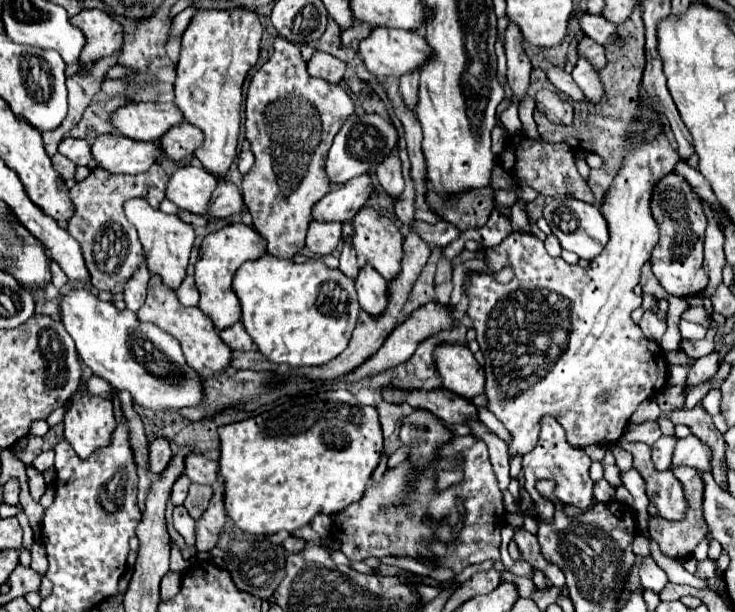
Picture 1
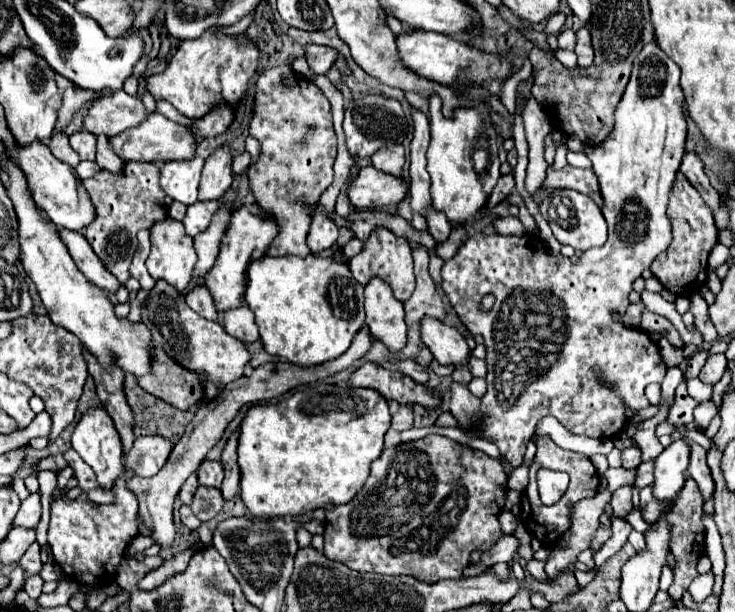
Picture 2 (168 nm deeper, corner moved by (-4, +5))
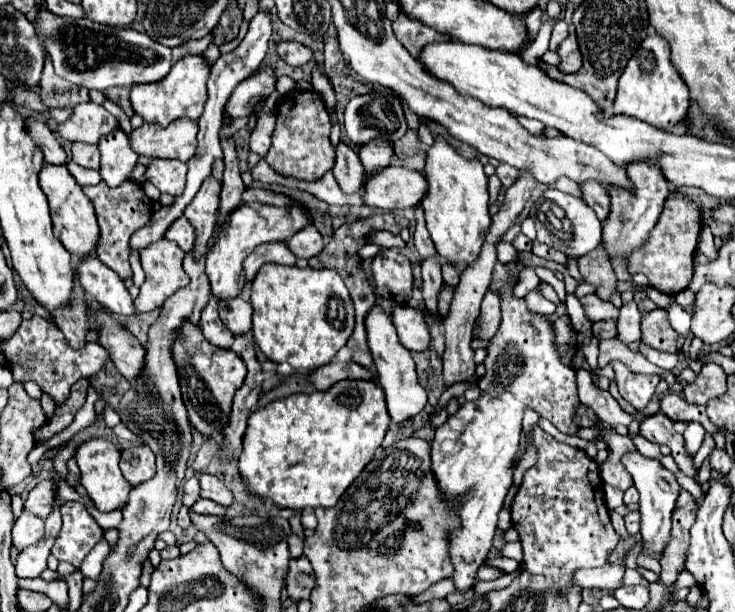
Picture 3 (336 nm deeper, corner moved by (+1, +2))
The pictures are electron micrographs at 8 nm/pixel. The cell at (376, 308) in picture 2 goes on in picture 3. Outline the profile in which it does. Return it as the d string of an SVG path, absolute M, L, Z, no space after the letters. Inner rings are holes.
M373 306L371 308L371 312L367 314L367 320L365 320L365 326L367 326L369 350L373 354L373 362L375 362L377 374L379 374L379 384L385 390L385 396L387 396L389 414L391 414L393 422L403 424L405 420L411 420L413 416L417 416L425 408L427 392L417 380L415 362L411 358L411 352L405 346L399 344L397 330L395 330L391 318L383 312L381 306Z

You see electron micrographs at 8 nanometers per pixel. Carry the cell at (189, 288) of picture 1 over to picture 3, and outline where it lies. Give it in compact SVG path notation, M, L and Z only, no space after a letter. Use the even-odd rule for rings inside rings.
M211 296L207 308L205 308L203 314L201 314L201 324L199 324L199 326L201 326L203 336L205 336L213 346L231 350L235 336L233 336L233 332L229 332L229 330L225 328L225 324L221 322L221 318L219 318L219 314L217 314L217 302L219 302L219 300L217 300L215 296Z

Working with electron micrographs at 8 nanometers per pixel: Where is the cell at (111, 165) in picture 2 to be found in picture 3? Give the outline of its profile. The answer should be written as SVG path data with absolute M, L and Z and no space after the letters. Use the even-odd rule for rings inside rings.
M115 130L99 140L101 152L101 178L105 184L117 188L125 182L137 162L137 154L129 144L129 138L123 130Z

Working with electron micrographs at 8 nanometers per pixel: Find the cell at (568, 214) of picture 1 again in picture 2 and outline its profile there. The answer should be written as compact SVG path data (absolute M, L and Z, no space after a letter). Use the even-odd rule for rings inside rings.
M554 189L550 195L540 203L540 211L544 219L550 223L554 237L562 245L570 245L580 251L588 251L592 247L602 247L608 237L608 227L600 207L586 195L570 189Z

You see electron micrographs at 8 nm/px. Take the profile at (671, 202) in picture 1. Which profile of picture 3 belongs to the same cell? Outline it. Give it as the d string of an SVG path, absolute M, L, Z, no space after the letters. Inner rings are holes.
M671 192L665 200L657 226L649 234L649 240L641 248L637 248L637 252L631 252L627 270L631 274L637 272L645 274L649 278L649 286L655 290L661 290L669 296L679 294L681 290L687 288L693 276L693 254L697 248L701 226L703 224L701 224L701 214L697 204L691 202L687 196Z

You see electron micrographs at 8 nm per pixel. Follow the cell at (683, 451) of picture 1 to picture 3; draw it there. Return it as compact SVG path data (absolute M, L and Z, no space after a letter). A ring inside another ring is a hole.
M633 450L633 452L627 452L623 458L621 458L623 466L627 468L627 472L631 474L633 482L635 482L635 488L639 492L639 512L641 512L641 538L645 540L645 548L643 552L649 554L649 556L655 556L655 558L661 558L663 554L663 548L669 540L669 530L671 530L671 512L675 508L675 500L679 496L679 484L675 480L675 476L665 470L661 466L659 460L653 460L653 458L647 458L643 456L641 452Z

